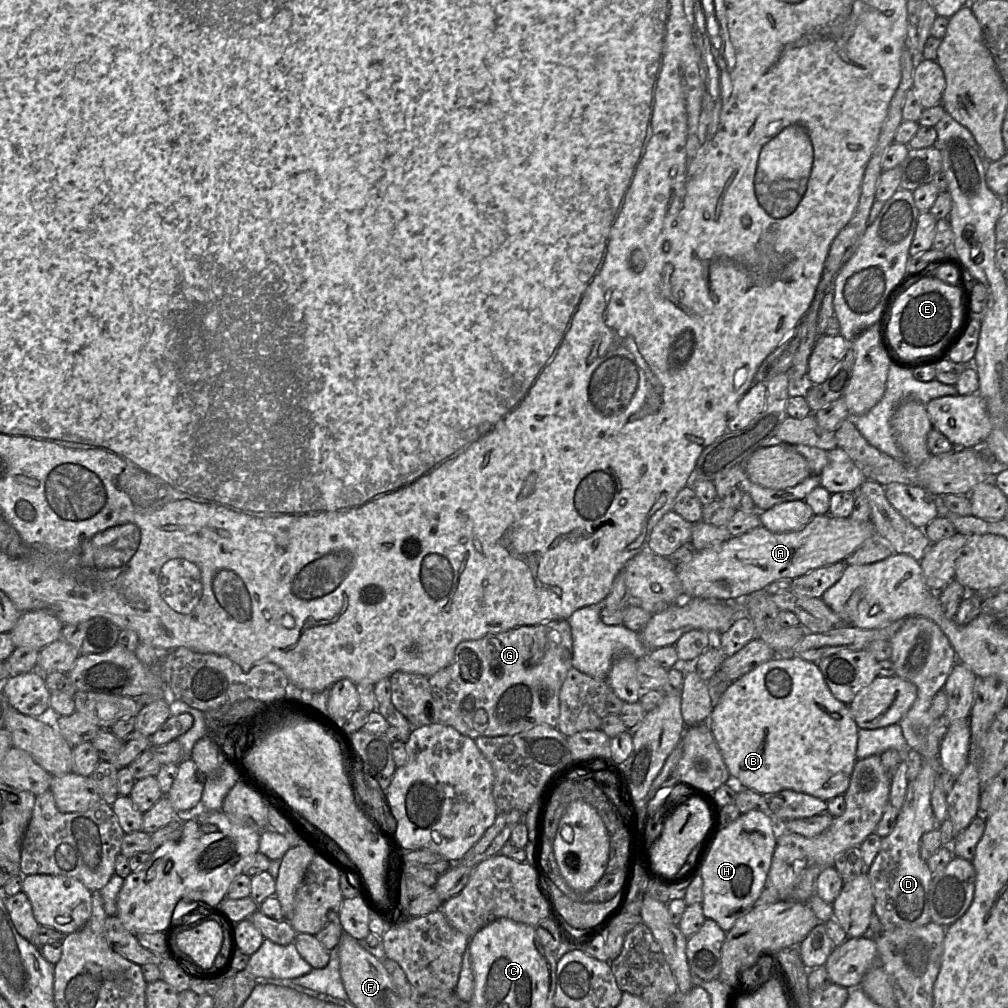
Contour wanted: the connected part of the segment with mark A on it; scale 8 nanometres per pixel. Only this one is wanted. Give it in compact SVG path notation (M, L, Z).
M814 515L802 529L773 533L763 526L732 536L712 548L697 551L693 559L676 566L684 598L727 601L761 591L780 579L793 580L817 568L845 559L876 535L872 522Z

